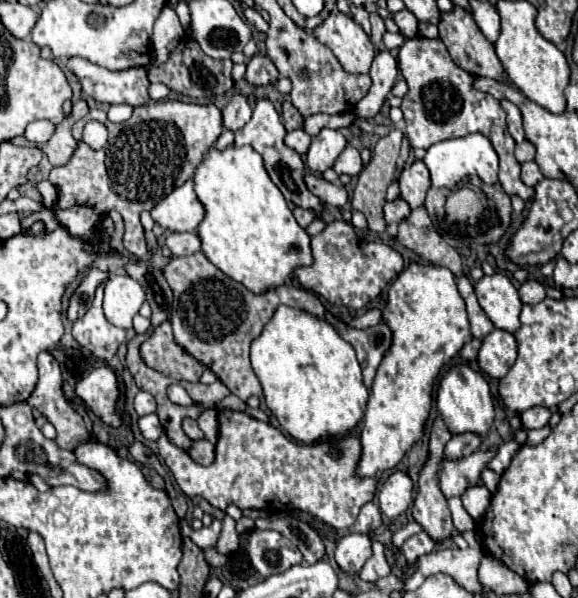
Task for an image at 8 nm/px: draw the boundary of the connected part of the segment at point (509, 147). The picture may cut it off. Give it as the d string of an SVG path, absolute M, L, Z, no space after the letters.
M414 37L400 47L398 67L404 75L410 91L402 99L402 113L406 121L406 137L412 149L428 149L434 143L454 137L466 137L470 133L482 133L494 145L500 157L500 175L498 181L508 195L518 195L524 201L534 197L534 189L524 185L520 179L520 163L514 157L516 141L508 135L506 129L506 111L500 107L498 99L488 93L476 91L472 87L472 75L460 69L448 55L440 39L430 41Z

